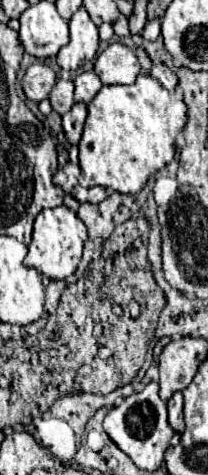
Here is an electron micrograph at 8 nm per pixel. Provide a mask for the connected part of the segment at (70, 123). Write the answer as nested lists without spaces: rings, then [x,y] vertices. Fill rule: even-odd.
[[[75,103],[75,105],[71,107],[71,111],[63,115],[63,131],[65,131],[67,139],[69,139],[73,145],[77,145],[79,139],[81,139],[85,117],[87,117],[87,105],[85,105],[85,103]]]

